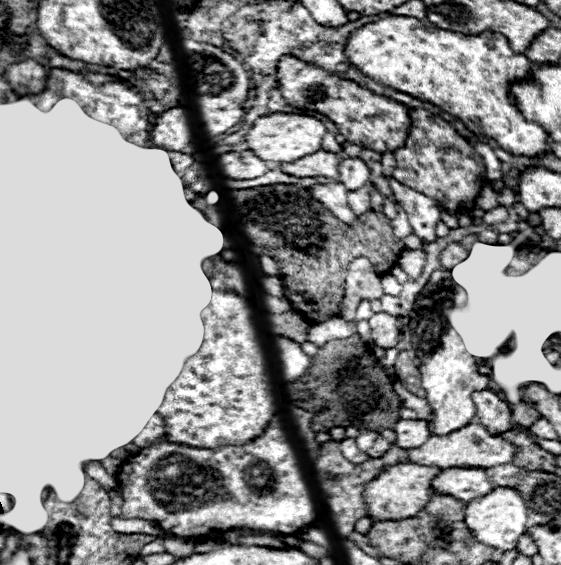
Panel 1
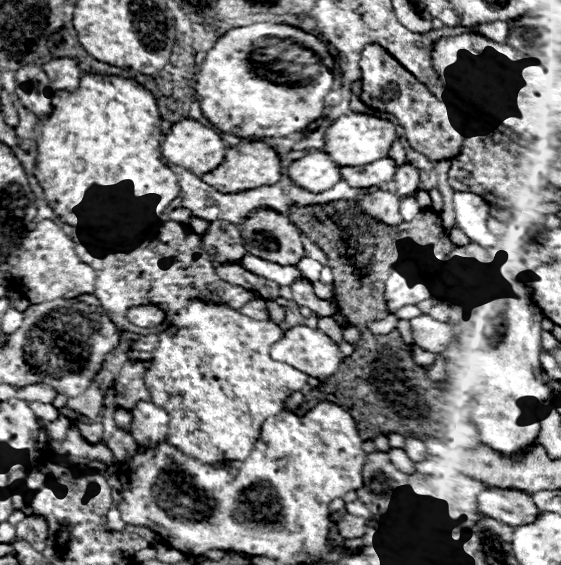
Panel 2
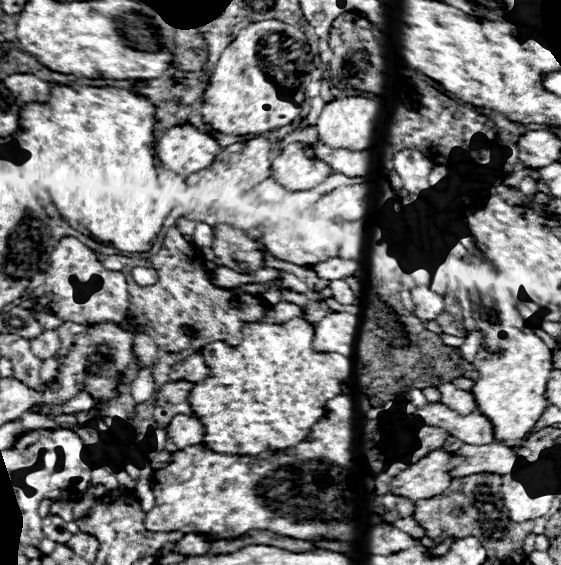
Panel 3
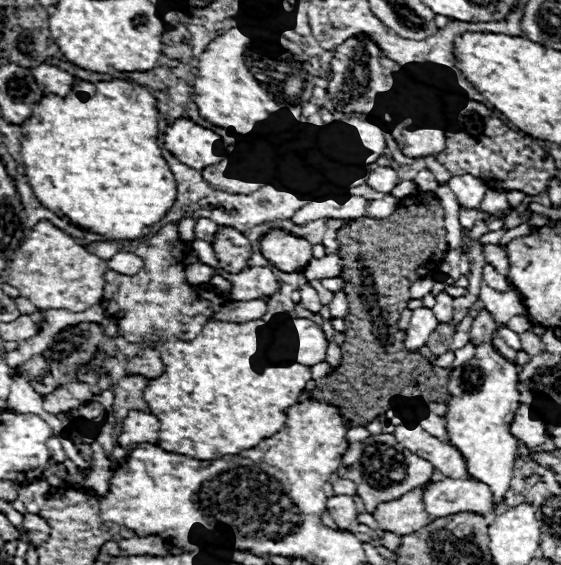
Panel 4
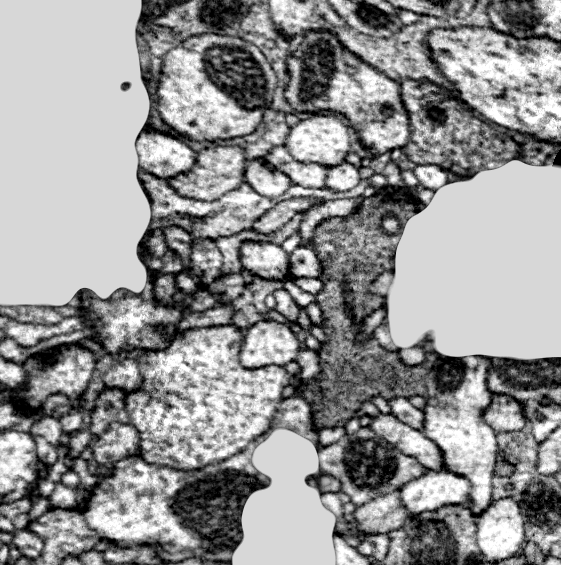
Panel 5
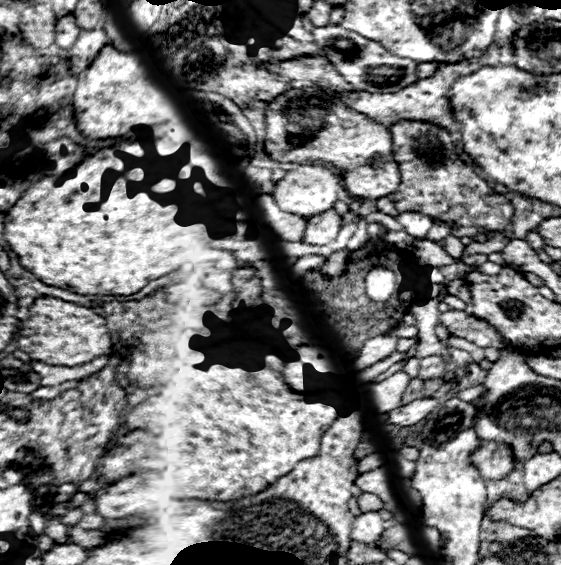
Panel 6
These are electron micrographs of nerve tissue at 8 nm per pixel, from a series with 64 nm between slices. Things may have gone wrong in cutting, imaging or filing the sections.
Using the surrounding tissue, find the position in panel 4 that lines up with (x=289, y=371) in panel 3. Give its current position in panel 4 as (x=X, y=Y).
(x=243, y=373)

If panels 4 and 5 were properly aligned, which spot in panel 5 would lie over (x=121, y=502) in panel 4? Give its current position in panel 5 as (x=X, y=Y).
(x=107, y=514)

